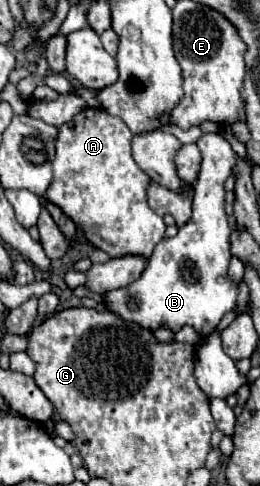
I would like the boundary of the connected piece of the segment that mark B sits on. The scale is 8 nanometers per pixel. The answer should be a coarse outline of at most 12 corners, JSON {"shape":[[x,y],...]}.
{"shape":[[203,133],[191,221],[105,309],[205,337],[237,307],[223,183],[237,155]]}

